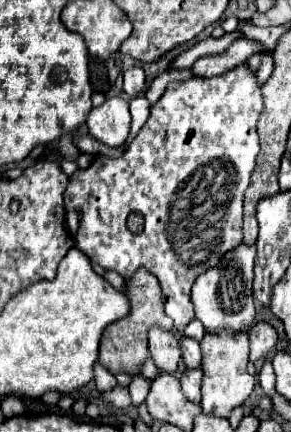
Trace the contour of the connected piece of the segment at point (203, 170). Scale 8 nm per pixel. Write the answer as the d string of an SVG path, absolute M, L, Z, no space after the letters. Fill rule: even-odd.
M246 62L212 78L196 76L186 82L172 82L150 108L150 118L122 158L98 156L88 168L70 176L64 202L66 208L80 214L80 228L74 236L76 248L92 262L106 270L116 270L124 278L132 278L138 268L154 274L162 288L164 312L174 320L178 330L194 320L190 288L196 276L214 268L222 254L242 244L242 198L250 186L254 162L260 152L256 122L262 106L256 72ZM130 212L144 216L144 230L140 234L130 232L126 226Z

